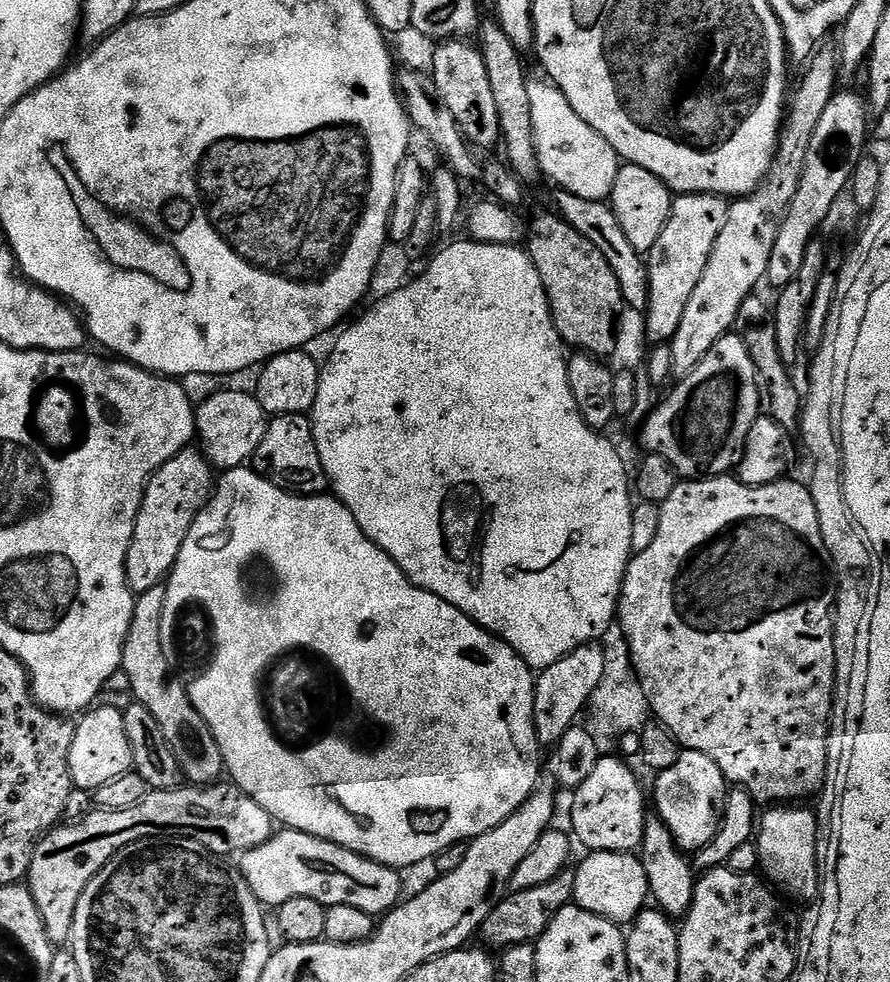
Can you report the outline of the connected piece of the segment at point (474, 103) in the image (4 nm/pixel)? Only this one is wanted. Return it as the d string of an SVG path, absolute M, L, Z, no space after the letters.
M460 38L437 43L435 47L430 84L439 103L450 110L450 114L454 114L458 130L473 148L492 150L488 148L499 145L502 139L498 109L481 49L475 43L465 42Z

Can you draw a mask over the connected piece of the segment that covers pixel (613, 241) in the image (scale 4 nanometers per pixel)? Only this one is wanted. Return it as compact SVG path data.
M563 190L553 191L551 207L562 217L574 230L582 234L582 238L590 238L594 246L601 252L602 258L610 270L614 270L614 278L618 278L620 293L627 307L632 307L637 314L643 313L648 307L650 298L650 278L648 277L648 265L645 257L626 239L626 233L622 226L618 226L618 218L614 214L611 203L590 198L578 198L576 192Z

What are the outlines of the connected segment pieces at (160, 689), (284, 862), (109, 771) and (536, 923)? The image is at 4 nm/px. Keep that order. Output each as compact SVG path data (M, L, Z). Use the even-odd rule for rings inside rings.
M164 584L154 586L154 590L146 590L135 597L136 605L130 618L130 630L126 634L124 653L122 654L122 676L128 679L132 687L135 703L146 706L150 714L162 726L162 734L170 750L174 750L174 758L178 758L183 779L192 786L211 786L225 775L222 750L210 730L210 726L202 718L202 714L188 697L188 689L172 677L174 671L166 650L162 650L166 630L162 626L164 607L166 606L166 587Z
M277 831L266 842L262 842L262 846L254 846L254 850L243 853L239 860L240 873L246 878L250 890L260 899L261 905L272 910L279 908L282 902L290 902L290 898L314 898L314 902L328 908L339 904L354 906L376 918L395 908L402 900L402 895L400 896L401 873L397 869L368 860L357 852L351 852L334 842L320 840L317 836L311 836L305 832Z
M101 703L79 717L72 733L70 746L70 778L73 789L95 793L97 788L122 778L122 774L133 771L130 738L126 736L126 722L123 711L118 707ZM101 707L101 708L100 708Z
M567 868L556 875L549 883L531 887L530 890L517 889L505 895L495 910L487 916L482 929L482 937L497 950L503 950L510 945L533 943L545 932L553 916L567 907L574 898L574 882L576 873Z

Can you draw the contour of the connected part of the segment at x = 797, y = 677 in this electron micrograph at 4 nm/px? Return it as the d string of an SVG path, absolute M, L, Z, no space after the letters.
M732 474L685 479L676 485L674 494L670 494L670 498L666 498L666 502L660 505L658 534L654 538L654 542L650 542L650 547L647 550L635 553L632 559L628 561L624 584L620 587L618 623L625 632L625 638L628 639L633 670L641 682L642 690L645 691L651 715L670 730L672 737L680 743L681 749L706 754L706 758L713 760L718 766L718 770L722 770L722 774L728 779L729 785L745 788L752 795L752 799L756 801L757 805L776 806L781 802L804 802L807 796L813 795L815 797L824 787L824 781L827 778L829 727L833 712L833 696L836 693L835 634L833 632L836 591L836 573L833 569L831 556L827 552L826 542L822 538L822 526L818 522L818 506L812 497L811 487L807 483L795 484L792 478L777 480L775 484L767 484L766 486L746 486Z

